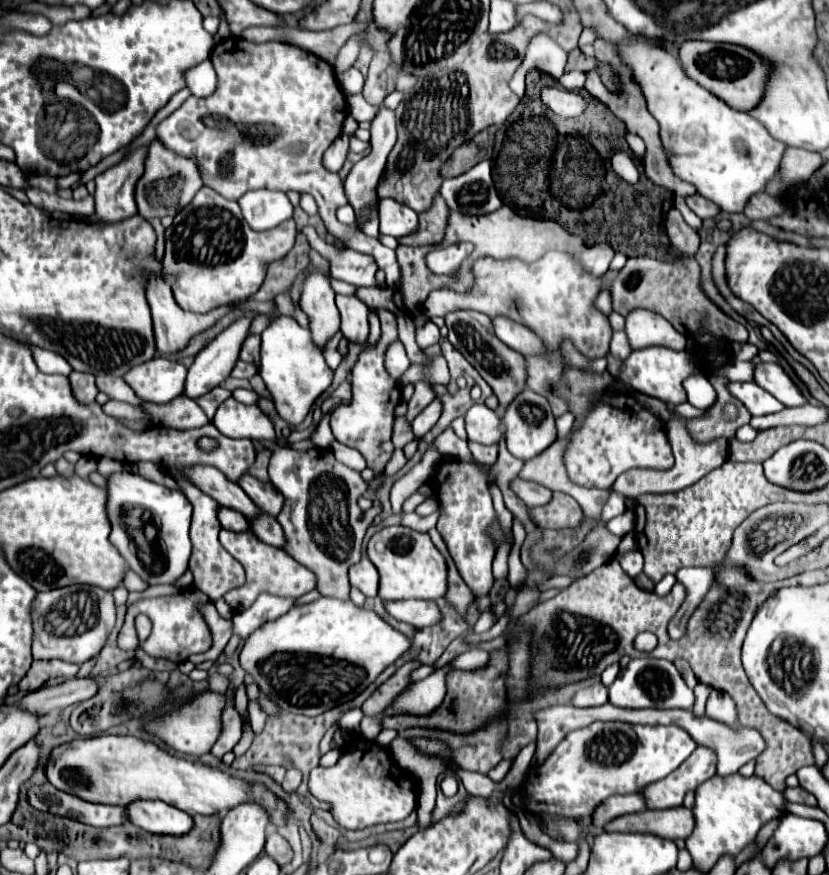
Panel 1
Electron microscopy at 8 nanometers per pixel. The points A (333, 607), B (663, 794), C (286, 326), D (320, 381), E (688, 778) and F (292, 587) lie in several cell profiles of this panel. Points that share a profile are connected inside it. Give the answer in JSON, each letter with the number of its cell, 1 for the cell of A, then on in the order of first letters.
{"A":1,"B":2,"C":3,"D":3,"E":2,"F":4}

